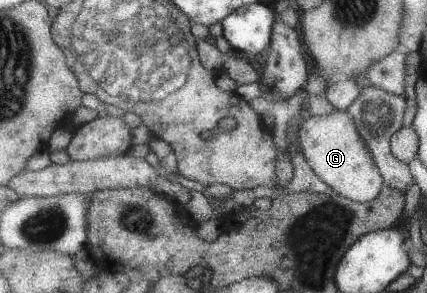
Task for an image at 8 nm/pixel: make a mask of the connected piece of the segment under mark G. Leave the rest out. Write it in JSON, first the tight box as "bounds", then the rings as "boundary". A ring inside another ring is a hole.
{"bounds":[299,110,385,203],"boundary":[[[334,110],[323,116],[302,119],[299,136],[303,152],[311,168],[332,186],[335,193],[351,201],[366,203],[381,196],[385,179],[370,146],[365,142],[353,116],[348,110]]]}

